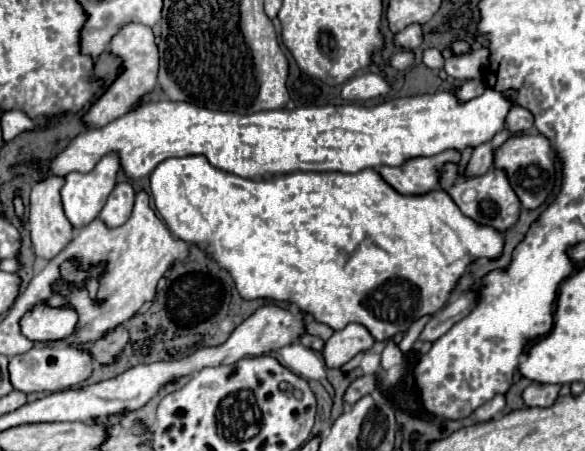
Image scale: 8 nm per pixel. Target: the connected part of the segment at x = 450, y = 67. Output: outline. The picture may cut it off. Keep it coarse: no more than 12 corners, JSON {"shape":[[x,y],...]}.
{"shape":[[489,48],[451,56],[443,70],[457,80],[481,78]]}

